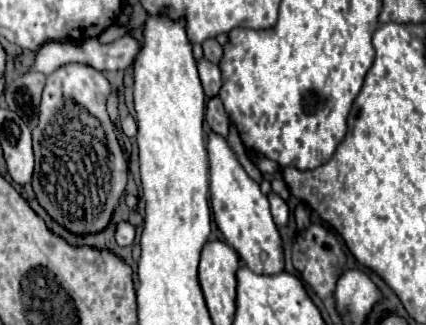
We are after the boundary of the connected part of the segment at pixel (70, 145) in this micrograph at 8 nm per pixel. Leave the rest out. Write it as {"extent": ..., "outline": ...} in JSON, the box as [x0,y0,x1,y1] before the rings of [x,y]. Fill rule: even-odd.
{"extent":[31,64,131,236],"outline":[[[87,64],[61,66],[47,76],[47,84],[39,108],[39,124],[33,128],[35,172],[33,172],[31,188],[35,192],[35,198],[57,224],[61,224],[65,230],[77,236],[97,234],[109,226],[129,180],[131,160],[127,154],[123,154],[105,108],[109,94],[111,94],[111,86],[99,70]]]}

